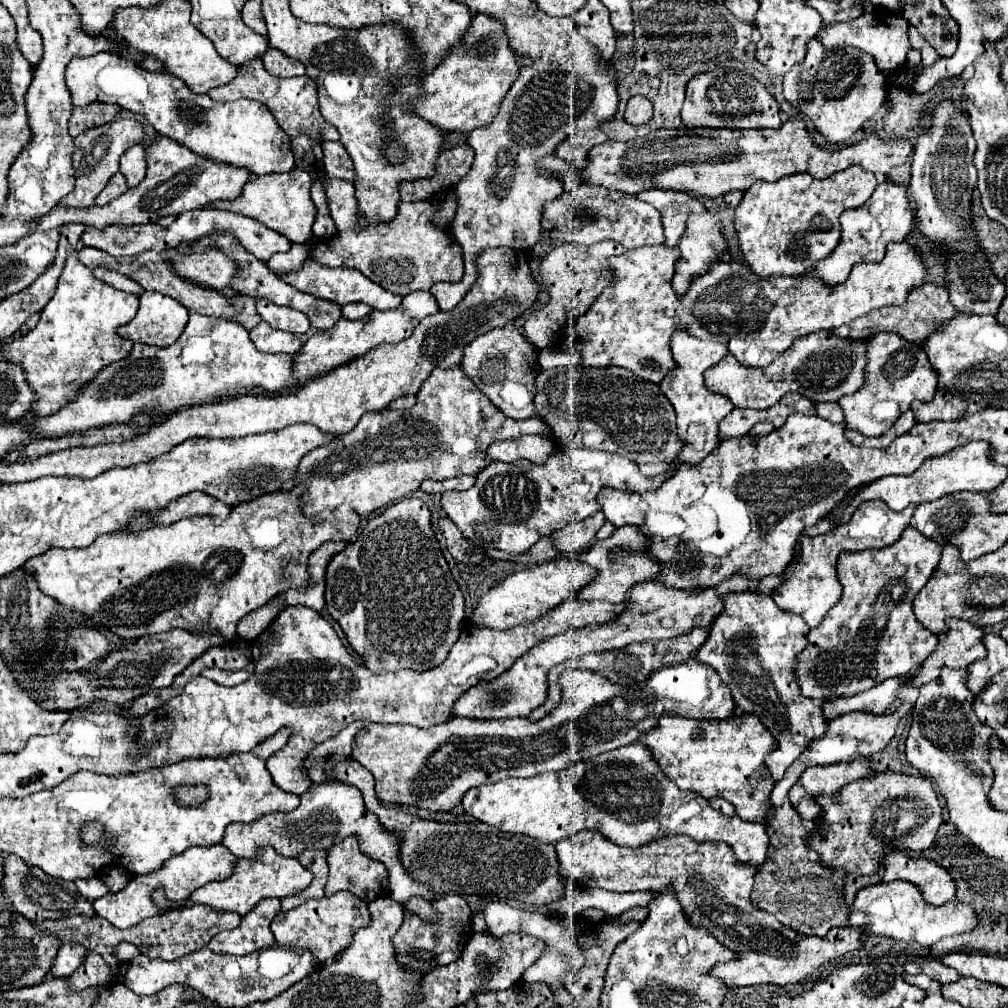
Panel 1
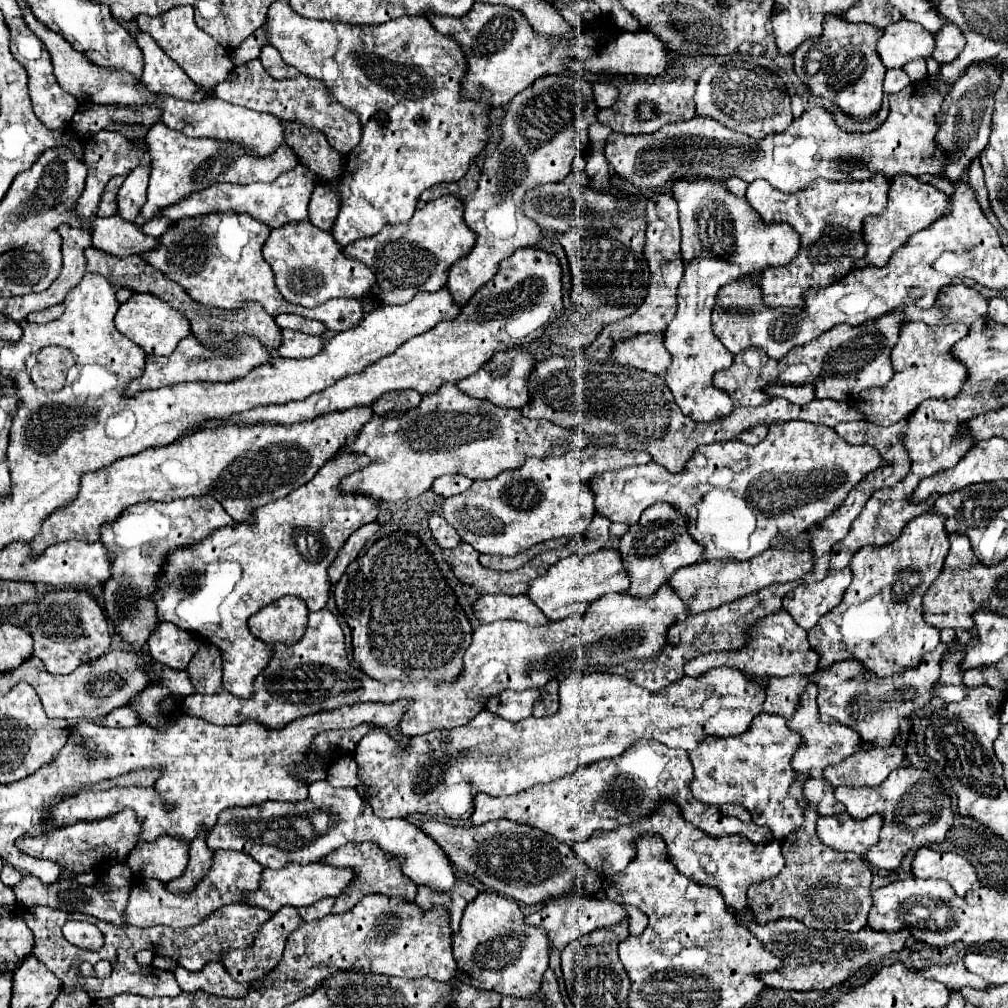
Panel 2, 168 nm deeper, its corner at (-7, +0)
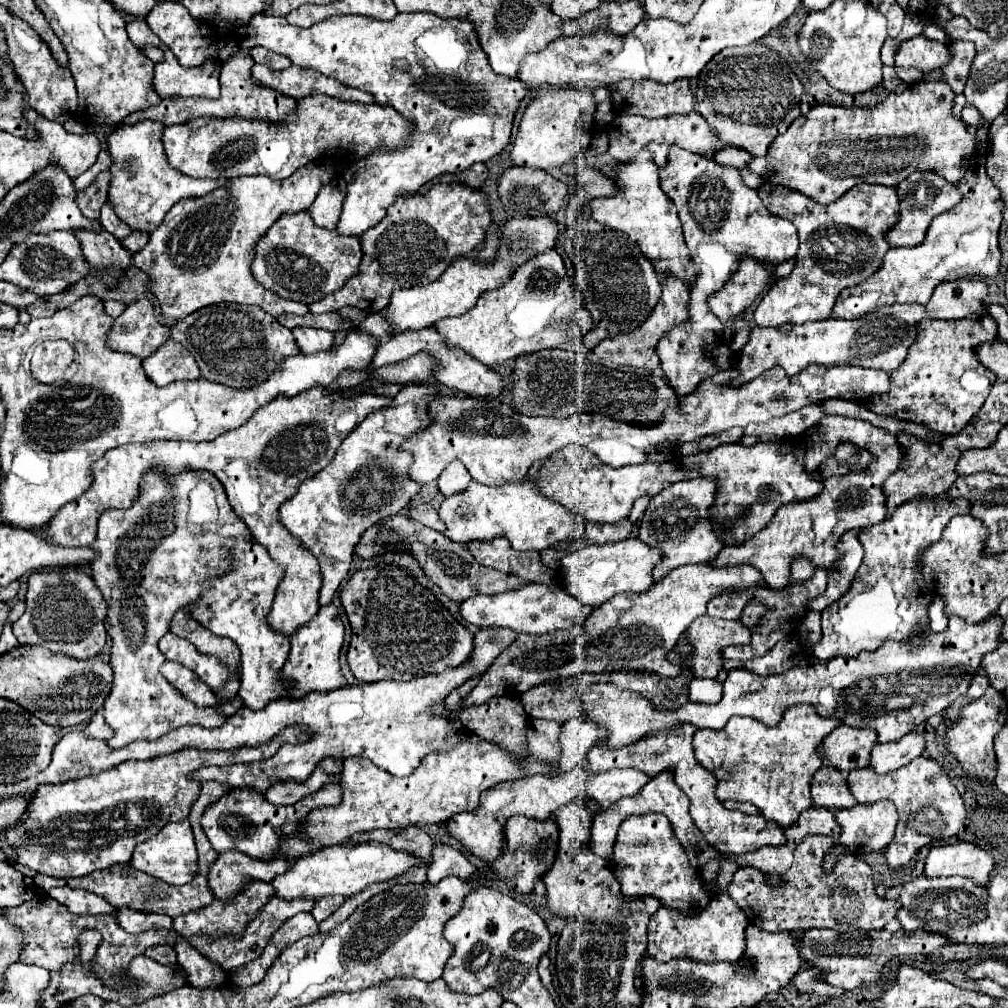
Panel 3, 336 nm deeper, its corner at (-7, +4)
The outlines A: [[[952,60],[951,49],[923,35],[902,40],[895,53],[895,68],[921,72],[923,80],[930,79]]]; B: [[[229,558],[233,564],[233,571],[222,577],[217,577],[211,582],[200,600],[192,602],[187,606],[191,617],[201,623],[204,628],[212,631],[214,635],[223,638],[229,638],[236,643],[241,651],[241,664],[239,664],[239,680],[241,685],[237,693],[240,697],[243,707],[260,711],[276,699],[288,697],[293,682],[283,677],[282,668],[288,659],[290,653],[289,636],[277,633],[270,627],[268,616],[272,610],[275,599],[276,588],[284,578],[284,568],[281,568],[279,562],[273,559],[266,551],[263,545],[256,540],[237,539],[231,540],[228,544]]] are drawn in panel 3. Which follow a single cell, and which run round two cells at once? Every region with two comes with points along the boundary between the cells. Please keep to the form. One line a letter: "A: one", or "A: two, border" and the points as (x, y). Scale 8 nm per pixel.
A: one
B: one

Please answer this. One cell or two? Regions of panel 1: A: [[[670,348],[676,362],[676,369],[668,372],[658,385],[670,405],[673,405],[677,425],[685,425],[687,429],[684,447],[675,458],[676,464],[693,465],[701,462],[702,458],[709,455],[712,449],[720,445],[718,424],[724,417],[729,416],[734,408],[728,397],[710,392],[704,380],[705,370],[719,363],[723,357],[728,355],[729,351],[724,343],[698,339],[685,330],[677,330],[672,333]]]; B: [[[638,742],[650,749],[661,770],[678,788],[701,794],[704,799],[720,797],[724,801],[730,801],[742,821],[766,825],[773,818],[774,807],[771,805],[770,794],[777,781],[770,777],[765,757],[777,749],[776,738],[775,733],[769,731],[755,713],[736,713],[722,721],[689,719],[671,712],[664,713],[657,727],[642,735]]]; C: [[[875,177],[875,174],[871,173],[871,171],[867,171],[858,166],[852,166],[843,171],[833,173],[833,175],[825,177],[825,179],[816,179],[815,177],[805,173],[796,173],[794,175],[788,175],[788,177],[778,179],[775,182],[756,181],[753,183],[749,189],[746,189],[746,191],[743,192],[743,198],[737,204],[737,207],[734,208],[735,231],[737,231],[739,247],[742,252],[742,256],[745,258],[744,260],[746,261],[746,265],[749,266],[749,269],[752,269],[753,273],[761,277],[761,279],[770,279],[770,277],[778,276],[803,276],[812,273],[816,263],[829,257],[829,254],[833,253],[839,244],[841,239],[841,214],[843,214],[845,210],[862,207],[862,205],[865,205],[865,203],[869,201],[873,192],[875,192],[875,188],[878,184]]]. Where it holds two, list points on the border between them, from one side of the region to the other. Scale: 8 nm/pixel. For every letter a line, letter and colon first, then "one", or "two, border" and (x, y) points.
A: one
B: one
C: one

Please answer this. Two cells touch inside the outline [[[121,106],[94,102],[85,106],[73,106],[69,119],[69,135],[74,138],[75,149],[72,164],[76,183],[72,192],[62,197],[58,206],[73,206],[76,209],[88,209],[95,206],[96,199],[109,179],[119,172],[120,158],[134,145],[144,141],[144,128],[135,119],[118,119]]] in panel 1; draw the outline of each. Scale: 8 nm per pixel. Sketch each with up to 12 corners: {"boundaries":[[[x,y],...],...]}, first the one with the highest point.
{"boundaries":[[[94,102],[73,106],[69,135],[118,119],[121,106]],[[116,119],[74,138],[76,183],[58,206],[88,209],[142,143],[139,121]]]}

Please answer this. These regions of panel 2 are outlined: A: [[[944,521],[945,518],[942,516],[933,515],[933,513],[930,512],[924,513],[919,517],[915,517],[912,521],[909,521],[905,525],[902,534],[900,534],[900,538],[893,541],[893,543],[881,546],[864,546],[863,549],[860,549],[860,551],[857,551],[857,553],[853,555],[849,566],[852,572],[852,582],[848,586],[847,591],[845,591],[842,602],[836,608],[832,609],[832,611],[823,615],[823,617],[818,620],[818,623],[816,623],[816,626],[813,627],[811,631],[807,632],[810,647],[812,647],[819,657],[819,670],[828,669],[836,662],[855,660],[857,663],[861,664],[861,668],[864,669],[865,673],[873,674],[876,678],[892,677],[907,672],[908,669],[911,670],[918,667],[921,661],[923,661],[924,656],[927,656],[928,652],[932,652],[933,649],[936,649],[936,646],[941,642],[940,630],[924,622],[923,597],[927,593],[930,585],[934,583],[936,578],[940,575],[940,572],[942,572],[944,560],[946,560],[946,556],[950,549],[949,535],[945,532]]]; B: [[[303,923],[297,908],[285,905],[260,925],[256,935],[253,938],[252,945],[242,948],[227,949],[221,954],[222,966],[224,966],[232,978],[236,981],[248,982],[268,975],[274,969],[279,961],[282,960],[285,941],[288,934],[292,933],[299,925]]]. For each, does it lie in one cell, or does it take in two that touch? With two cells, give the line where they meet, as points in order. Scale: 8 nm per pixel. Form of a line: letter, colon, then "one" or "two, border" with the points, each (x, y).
A: one
B: one

